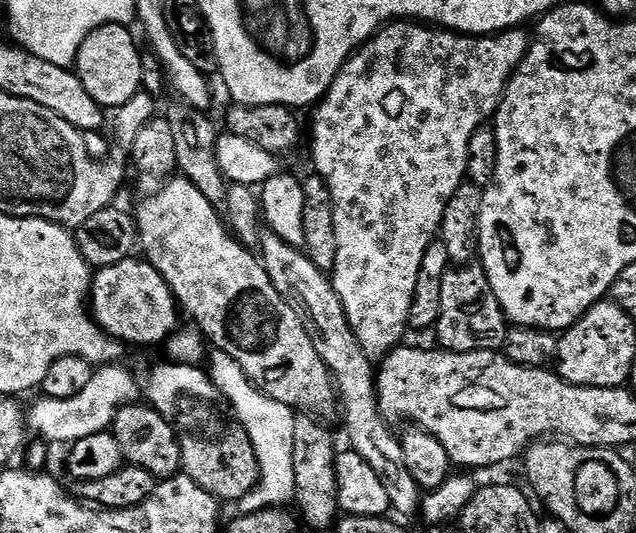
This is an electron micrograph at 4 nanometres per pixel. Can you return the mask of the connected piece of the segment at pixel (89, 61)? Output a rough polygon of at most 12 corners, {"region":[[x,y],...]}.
{"region":[[124,23],[80,44],[74,72],[102,109],[142,89],[140,53]]}

